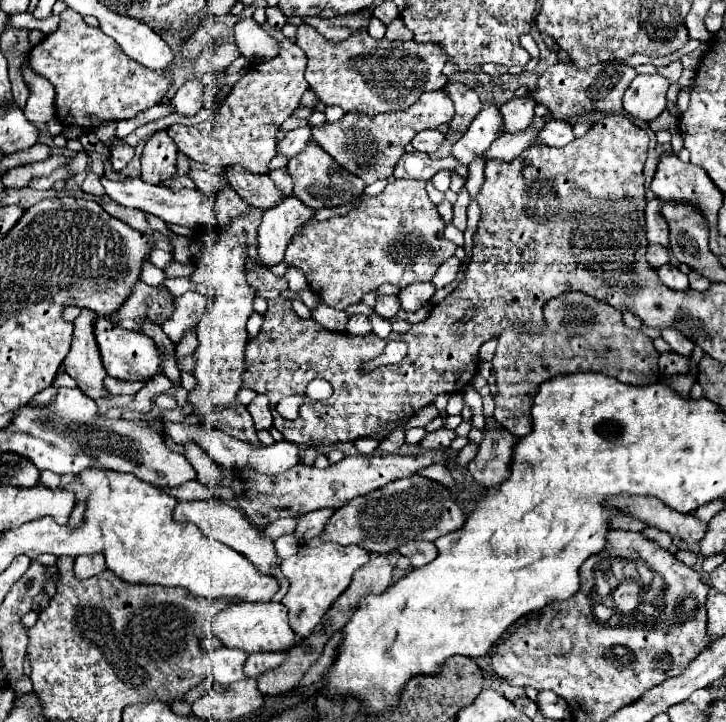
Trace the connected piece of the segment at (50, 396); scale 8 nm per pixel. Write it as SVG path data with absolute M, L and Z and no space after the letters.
M49 386L49 388L41 390L39 394L35 394L35 398L31 398L29 406L31 406L31 408L45 408L45 406L49 406L55 398L57 398L57 388L55 388L55 386Z

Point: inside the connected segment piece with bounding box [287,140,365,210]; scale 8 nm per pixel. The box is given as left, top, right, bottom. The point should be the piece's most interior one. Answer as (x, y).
(319, 181)

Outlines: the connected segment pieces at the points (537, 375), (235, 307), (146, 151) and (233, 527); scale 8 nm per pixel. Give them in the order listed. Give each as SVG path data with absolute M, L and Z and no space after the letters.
M569 292L561 294L557 298L551 298L549 304L543 308L545 314L545 326L541 334L527 334L523 330L505 330L499 336L495 358L491 360L495 370L495 384L499 394L495 396L495 420L503 424L509 432L515 436L527 436L531 432L531 402L539 388L539 384L547 378L559 376L559 374L573 374L573 372L603 372L607 376L615 376L619 382L645 386L649 382L659 382L659 352L653 346L653 340L645 336L641 330L629 328L621 320L621 312L609 306L607 302L601 302L593 296L587 296L583 292Z
M249 208L247 214L231 218L227 226L217 226L213 232L217 234L217 242L209 244L199 238L203 248L203 258L193 262L195 270L189 276L191 282L203 284L215 290L215 300L211 308L203 314L197 326L199 346L195 350L195 368L193 376L197 386L189 392L187 402L193 408L193 414L205 422L211 422L221 432L247 442L251 446L263 446L257 438L257 430L253 426L253 418L245 406L237 402L237 392L241 388L241 372L243 372L243 348L249 340L245 324L253 312L253 298L255 288L249 286L245 278L245 264L247 264L247 248L257 246L257 228L263 220L263 208Z
M167 130L155 132L143 148L141 156L141 180L149 184L161 184L175 174L177 146L169 138Z
M177 500L177 506L173 510L173 520L175 522L191 522L195 526L199 526L209 538L219 540L227 546L231 546L233 550L241 552L247 556L249 562L253 562L263 574L271 574L271 568L279 562L275 548L273 548L273 540L265 540L259 536L259 530L245 518L241 516L241 512L229 504L221 504L215 500L191 500L191 502L183 502Z

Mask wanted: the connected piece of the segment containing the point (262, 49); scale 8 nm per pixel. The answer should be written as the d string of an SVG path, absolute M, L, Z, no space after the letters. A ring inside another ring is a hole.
M253 16L243 18L235 26L235 42L241 50L241 54L249 60L271 60L279 52L279 42L271 38L261 24L255 22Z

